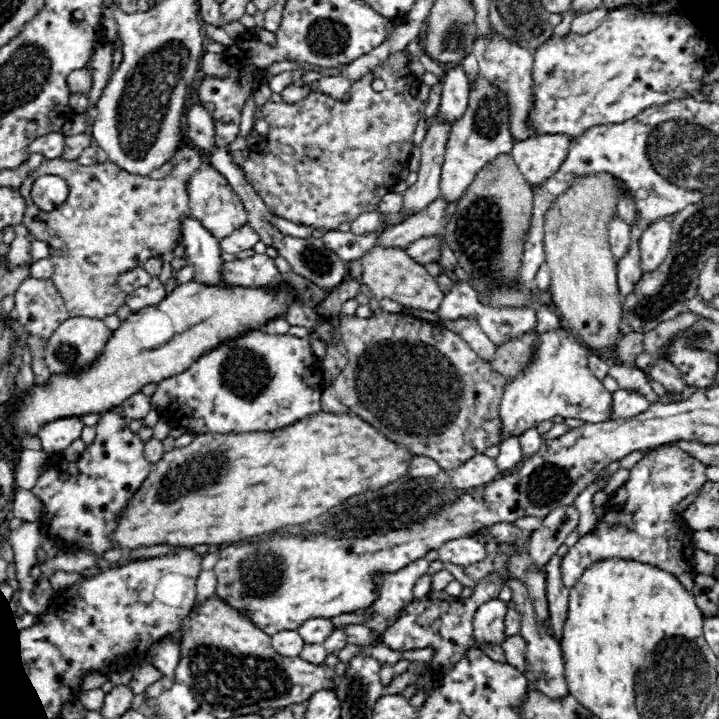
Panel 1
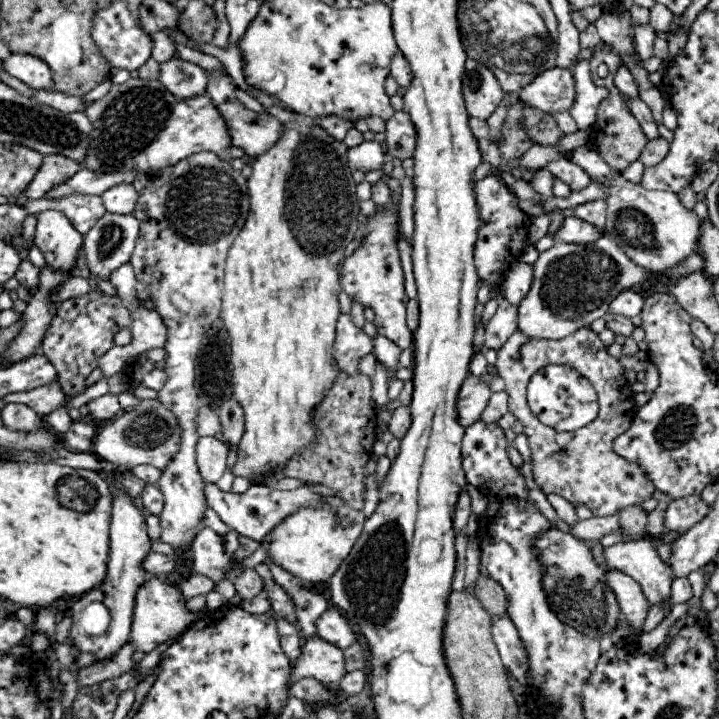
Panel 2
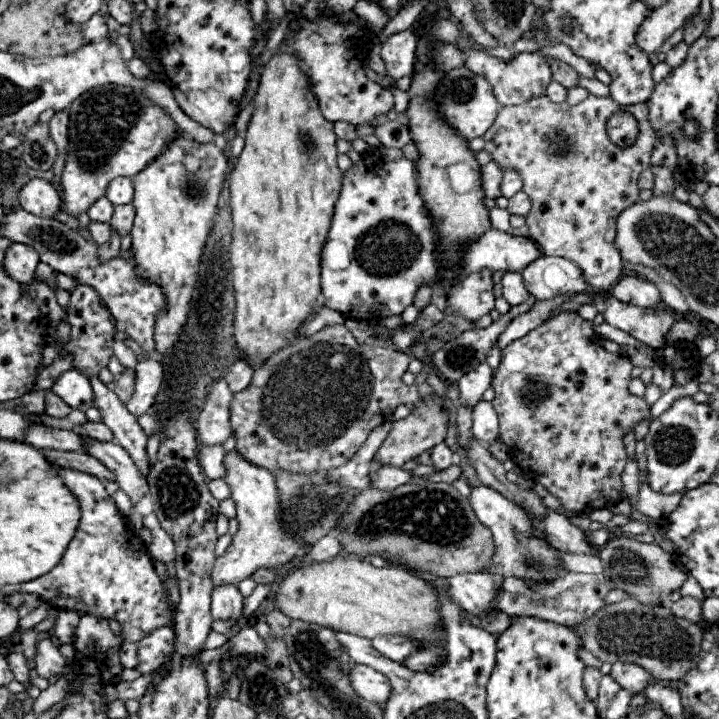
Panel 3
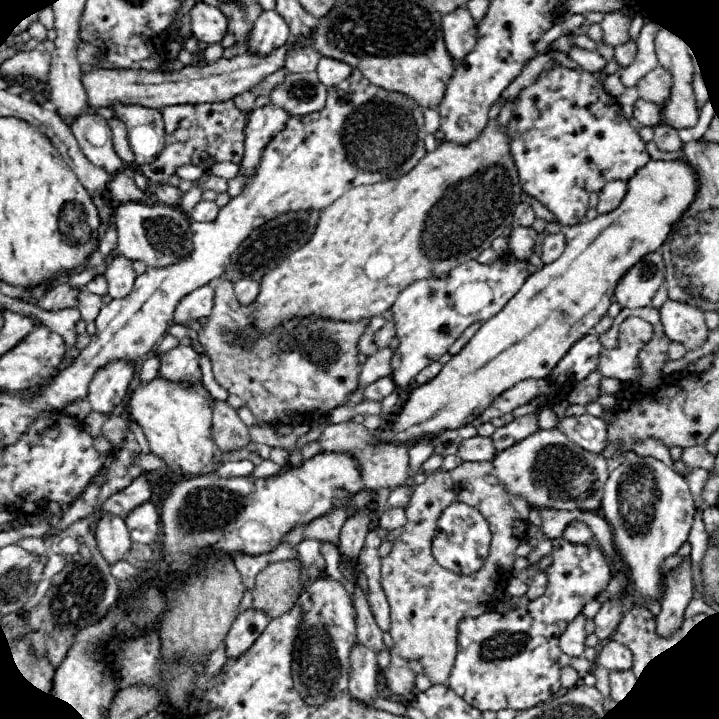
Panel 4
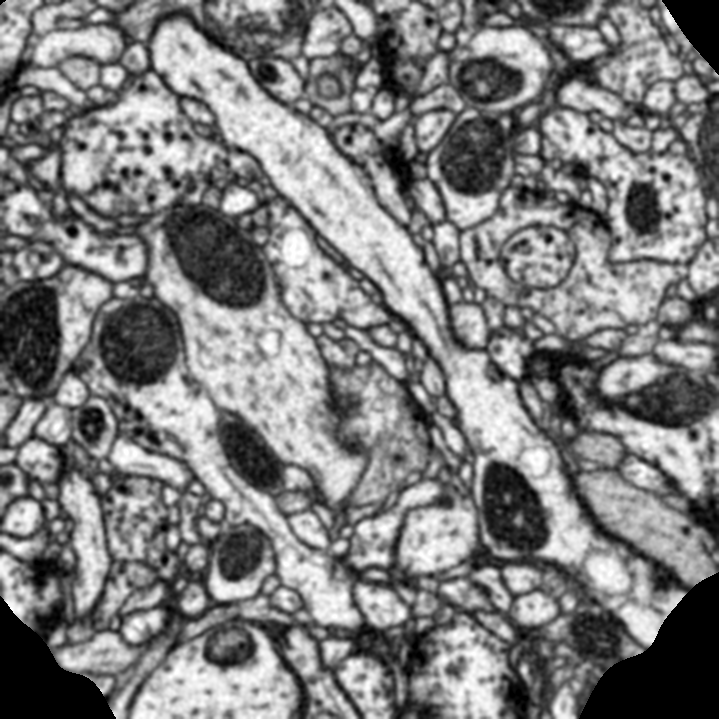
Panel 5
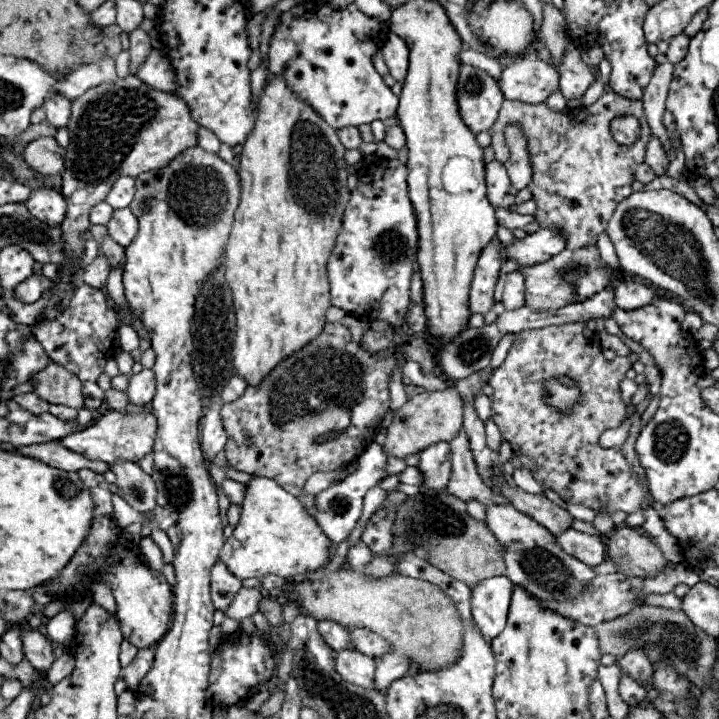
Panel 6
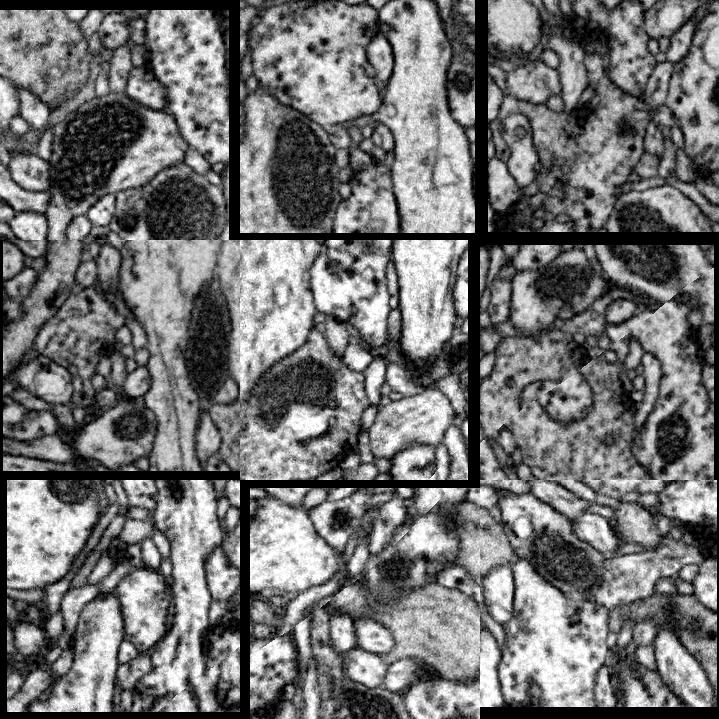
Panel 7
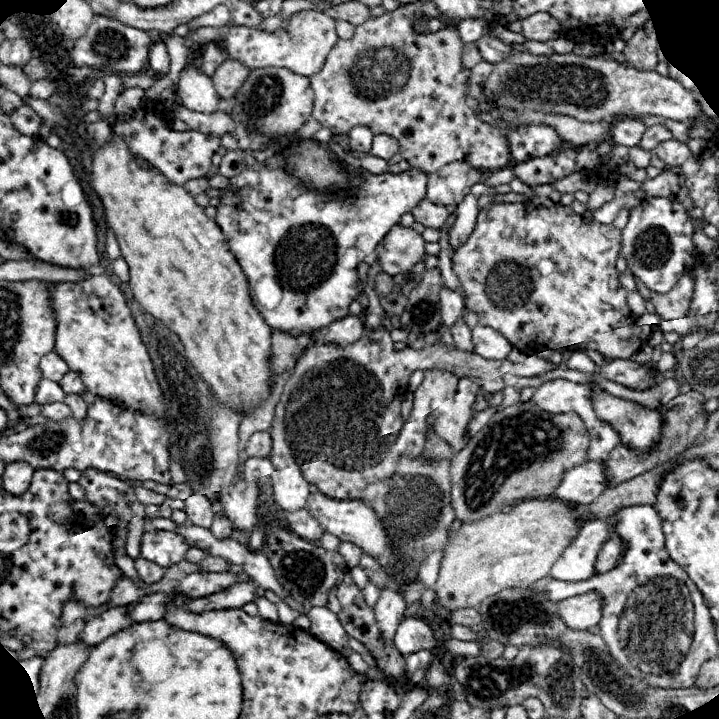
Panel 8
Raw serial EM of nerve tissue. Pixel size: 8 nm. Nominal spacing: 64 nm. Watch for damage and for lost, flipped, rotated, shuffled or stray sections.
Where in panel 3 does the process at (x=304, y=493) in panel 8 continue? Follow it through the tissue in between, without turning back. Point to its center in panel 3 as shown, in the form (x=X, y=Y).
(x=213, y=423)

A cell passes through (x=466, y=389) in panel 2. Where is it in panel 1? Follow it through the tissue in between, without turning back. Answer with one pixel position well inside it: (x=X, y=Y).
(x=389, y=271)

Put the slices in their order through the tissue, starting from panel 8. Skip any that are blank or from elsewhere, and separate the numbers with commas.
8, 3, 1, 6, 7, 4, 5, 2

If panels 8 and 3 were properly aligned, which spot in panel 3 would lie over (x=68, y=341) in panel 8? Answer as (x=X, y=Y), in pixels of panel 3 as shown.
(x=147, y=177)

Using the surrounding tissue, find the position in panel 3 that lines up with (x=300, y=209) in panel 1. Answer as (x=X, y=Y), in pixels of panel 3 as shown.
(x=521, y=357)

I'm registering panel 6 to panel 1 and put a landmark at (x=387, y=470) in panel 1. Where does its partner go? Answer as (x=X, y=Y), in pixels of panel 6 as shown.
(x=247, y=346)

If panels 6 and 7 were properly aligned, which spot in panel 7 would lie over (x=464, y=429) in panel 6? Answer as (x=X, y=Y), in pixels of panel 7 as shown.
(x=444, y=435)

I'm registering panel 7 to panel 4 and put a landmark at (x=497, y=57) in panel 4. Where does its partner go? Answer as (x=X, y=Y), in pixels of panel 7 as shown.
(x=196, y=76)

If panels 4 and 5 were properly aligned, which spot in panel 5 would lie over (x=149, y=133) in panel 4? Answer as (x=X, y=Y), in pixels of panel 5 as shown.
(x=136, y=573)

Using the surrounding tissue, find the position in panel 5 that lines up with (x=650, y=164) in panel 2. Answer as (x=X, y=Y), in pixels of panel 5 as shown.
(x=453, y=22)

